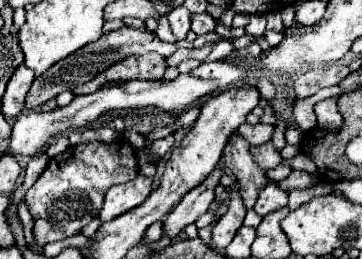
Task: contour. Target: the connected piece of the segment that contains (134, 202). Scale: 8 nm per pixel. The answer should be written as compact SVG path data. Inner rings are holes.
M139 173L139 177L129 183L113 185L105 193L105 203L103 203L103 209L99 211L101 221L111 221L123 215L125 211L141 205L151 193L151 189L153 189L153 179L145 177L143 173Z

